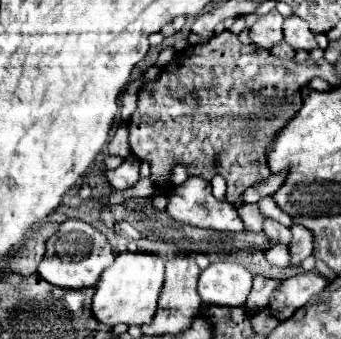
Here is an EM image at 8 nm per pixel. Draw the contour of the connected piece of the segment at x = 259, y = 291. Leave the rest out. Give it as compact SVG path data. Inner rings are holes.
M254 275L254 285L252 285L252 291L248 295L248 301L246 301L246 311L248 315L256 313L258 309L264 309L272 297L272 293L280 287L280 279L268 279L268 277L262 277L262 275Z

